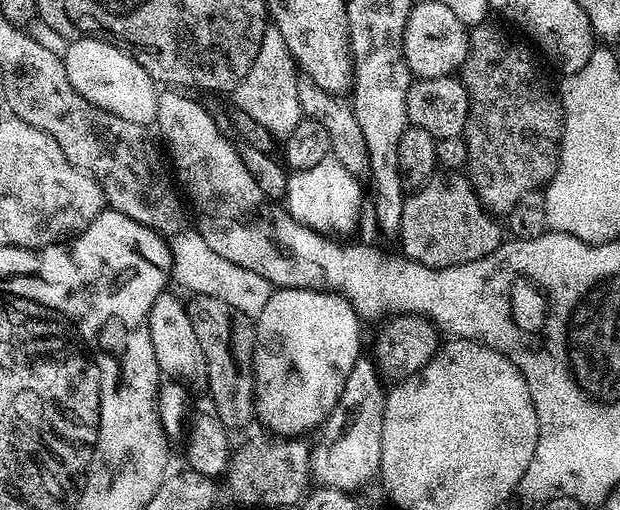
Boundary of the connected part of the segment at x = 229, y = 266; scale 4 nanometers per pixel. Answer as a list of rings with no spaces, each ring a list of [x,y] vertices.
[[[195,228],[182,229],[172,237],[170,252],[173,258],[171,276],[174,283],[177,282],[192,295],[207,294],[209,297],[219,298],[220,301],[227,302],[234,311],[250,318],[257,317],[261,307],[270,300],[272,284],[255,271],[243,270],[241,266],[215,254],[215,250],[206,245],[201,233]]]

